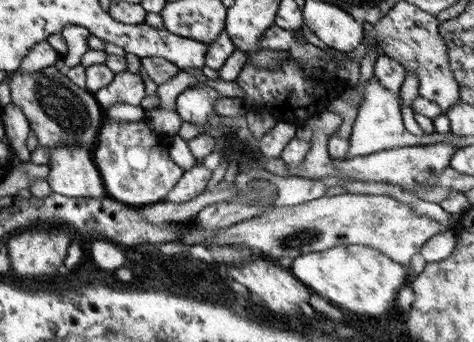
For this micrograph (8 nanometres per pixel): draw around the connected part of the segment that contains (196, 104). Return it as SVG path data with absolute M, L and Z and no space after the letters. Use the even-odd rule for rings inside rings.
M213 87L188 88L179 94L175 100L175 111L183 121L203 126L210 115L218 115L215 112L215 102L224 97Z

